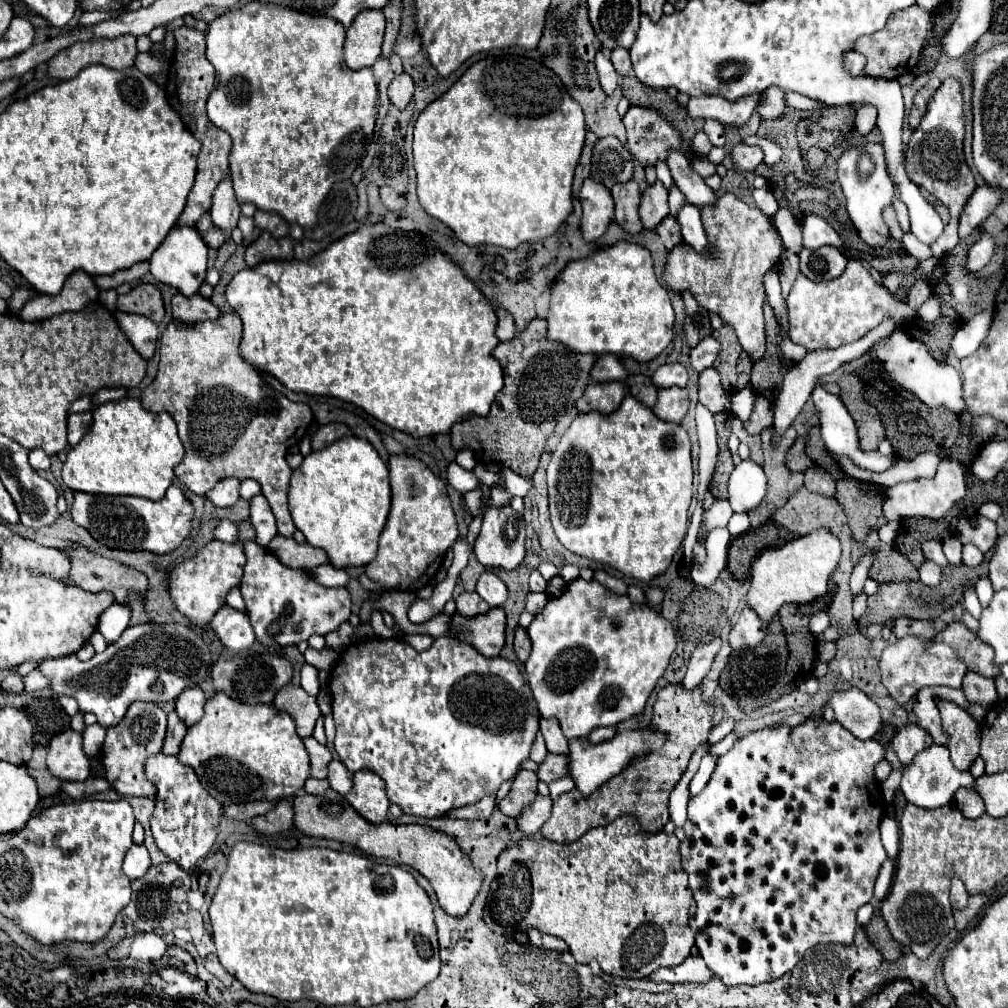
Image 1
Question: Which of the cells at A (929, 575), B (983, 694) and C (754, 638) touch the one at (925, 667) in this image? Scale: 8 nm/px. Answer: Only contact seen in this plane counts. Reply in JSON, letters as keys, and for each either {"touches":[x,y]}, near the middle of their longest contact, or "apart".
{"A":"apart","B":{"touches":[963,679]},"C":"apart"}

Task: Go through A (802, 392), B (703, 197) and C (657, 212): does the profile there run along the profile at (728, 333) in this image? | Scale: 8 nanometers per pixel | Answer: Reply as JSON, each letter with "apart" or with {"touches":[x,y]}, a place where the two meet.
{"A":"apart","B":"apart","C":"apart"}

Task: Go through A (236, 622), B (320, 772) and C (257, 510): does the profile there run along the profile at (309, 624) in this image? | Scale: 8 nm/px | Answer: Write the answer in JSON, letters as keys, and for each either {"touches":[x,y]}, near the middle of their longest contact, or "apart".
{"A":{"touches":[251,625]},"B":"apart","C":{"touches":[259,544]}}

